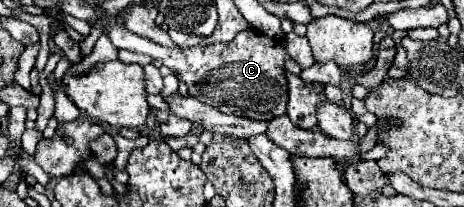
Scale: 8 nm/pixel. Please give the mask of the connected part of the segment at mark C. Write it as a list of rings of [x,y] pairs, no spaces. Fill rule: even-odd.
[[[116,18],[106,20],[104,32],[116,48],[126,48],[136,54],[152,56],[162,60],[164,66],[174,70],[180,80],[186,82],[188,94],[204,100],[206,104],[220,108],[220,112],[246,116],[252,120],[274,120],[286,114],[288,104],[288,80],[284,70],[284,60],[288,58],[286,48],[280,40],[258,34],[256,30],[244,30],[234,36],[228,44],[212,46],[192,46],[192,48],[164,48],[128,32],[124,26],[116,24]]]

